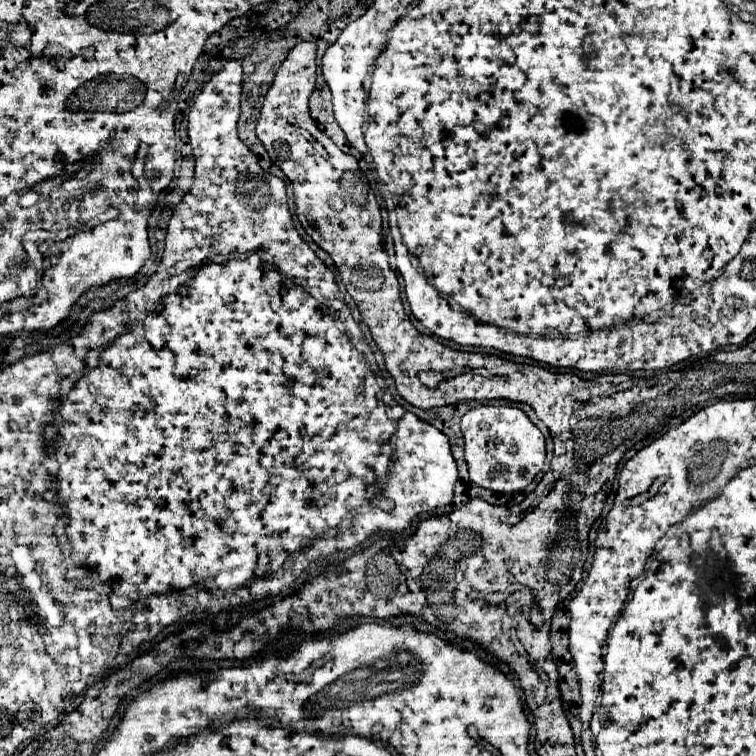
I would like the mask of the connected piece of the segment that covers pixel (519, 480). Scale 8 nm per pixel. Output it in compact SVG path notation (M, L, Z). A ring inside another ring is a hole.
M482 404L468 410L460 420L464 436L464 458L468 462L470 480L492 492L520 492L536 474L540 474L546 458L544 434L516 406Z

